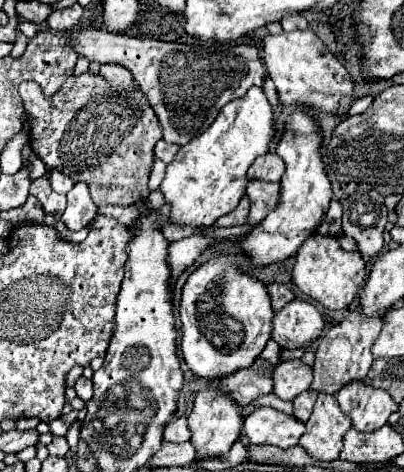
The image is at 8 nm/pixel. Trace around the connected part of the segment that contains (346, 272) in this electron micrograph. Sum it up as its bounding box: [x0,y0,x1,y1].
[292,233,368,309]

